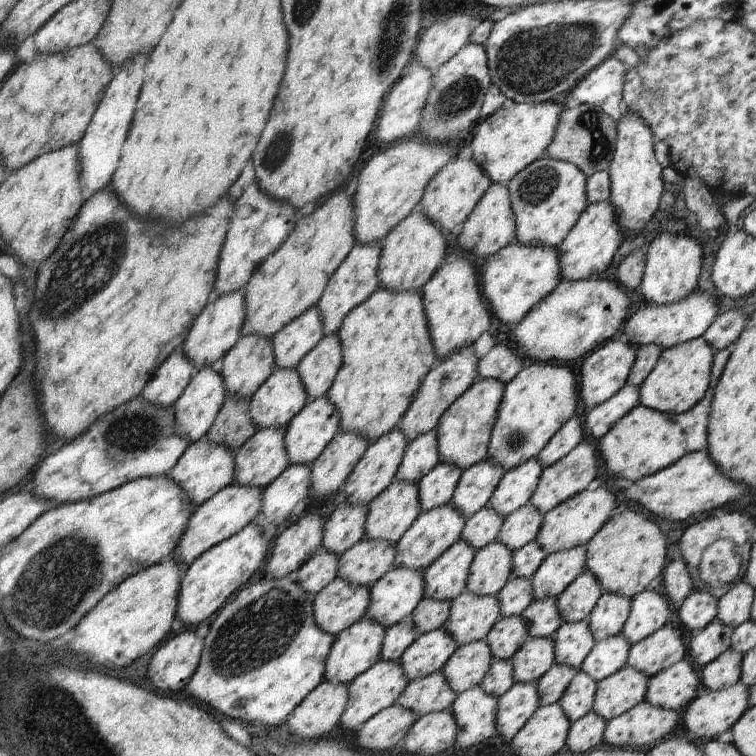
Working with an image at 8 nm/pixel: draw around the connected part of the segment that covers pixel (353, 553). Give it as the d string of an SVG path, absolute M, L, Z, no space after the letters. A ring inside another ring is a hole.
M364 538L339 556L337 577L350 585L372 586L394 568L395 544Z

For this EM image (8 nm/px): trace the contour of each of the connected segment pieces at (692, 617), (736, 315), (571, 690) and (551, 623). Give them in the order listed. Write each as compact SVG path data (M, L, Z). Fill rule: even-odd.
M693 589L680 607L680 622L684 628L698 632L717 619L720 600L708 592Z
M740 310L727 311L713 320L701 338L710 344L715 352L732 347L744 331L747 318Z
M581 671L568 684L564 695L558 700L558 705L570 723L576 723L584 716L593 712L595 693L598 684L594 678Z
M556 597L534 600L522 615L531 638L549 638L558 631L563 621L556 608Z

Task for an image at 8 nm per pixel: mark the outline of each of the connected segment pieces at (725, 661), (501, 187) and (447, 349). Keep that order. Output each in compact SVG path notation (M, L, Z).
M729 649L700 669L702 690L722 691L740 681L744 654Z
M492 182L482 199L478 202L478 205L464 222L462 232L458 236L458 244L460 244L460 248L464 252L472 252L474 256L486 259L511 243L516 243L515 233L515 215L511 208L506 184Z
M457 258L451 264L444 262L421 289L420 294L437 361L443 362L450 354L464 346L473 346L478 338L490 329L492 315L484 304L486 300L480 290L479 276L468 260Z

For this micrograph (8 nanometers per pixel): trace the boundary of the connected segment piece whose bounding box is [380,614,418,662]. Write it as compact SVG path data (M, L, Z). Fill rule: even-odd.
M410 614L402 622L398 622L398 624L386 629L380 661L399 661L402 654L416 641L418 632L416 632L414 624L410 622L412 618L414 618L414 614Z

